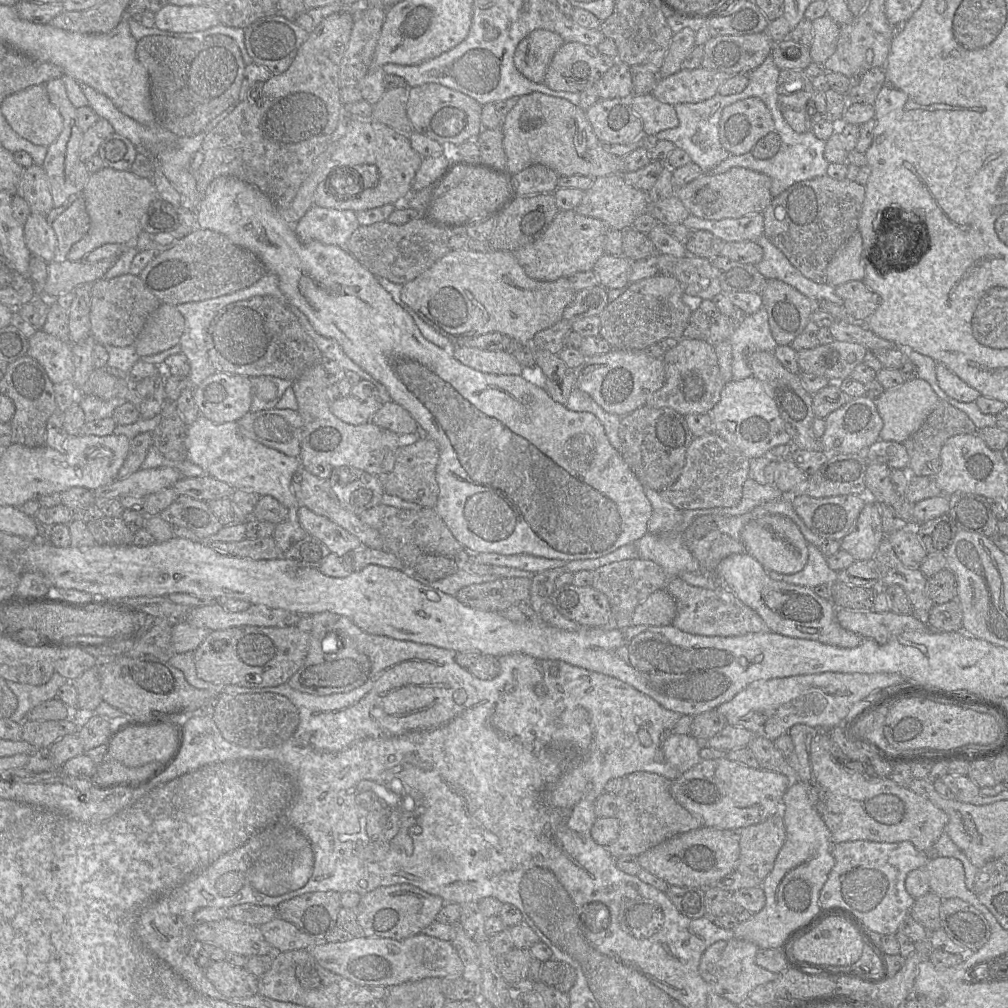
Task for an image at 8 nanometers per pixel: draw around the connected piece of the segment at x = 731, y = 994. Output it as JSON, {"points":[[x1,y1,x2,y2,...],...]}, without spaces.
{"points":[[733,938,718,941,709,946,703,953,699,972,713,991,735,1005,747,1003,749,993,758,985,773,982,778,974,770,972,755,962,758,947,749,941]]}

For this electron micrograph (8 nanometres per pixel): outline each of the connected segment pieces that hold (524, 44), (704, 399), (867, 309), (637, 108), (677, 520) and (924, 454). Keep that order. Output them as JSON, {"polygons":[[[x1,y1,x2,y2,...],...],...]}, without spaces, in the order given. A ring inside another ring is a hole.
{"polygons":[[[536,29,519,42,513,57,514,65,530,81,543,83,554,54,564,43,558,33]],[[681,338,678,344,665,352,665,382,647,400,651,408,671,408,682,416,709,413,720,400,723,382,714,346,705,340]],[[849,281,835,287,836,294,843,300,843,306,854,321,863,322,880,305,880,296,869,289,863,281]],[[651,93,632,95,629,105,641,119,643,135,653,139,657,133,678,126,679,119,673,105,660,102]],[[644,488,652,506,652,515,648,521,648,532,665,534,673,531,681,523,683,511,667,501,660,492]],[[940,399,921,427,902,443,909,456,908,474,935,477,941,467,940,452,946,440,955,435,974,433,977,428,972,420,963,411]]]}

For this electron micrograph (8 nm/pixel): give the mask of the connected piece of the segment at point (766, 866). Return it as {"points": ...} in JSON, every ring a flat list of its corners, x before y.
{"points":[[776,813,761,823,732,831,738,831,739,834,740,856,736,870,763,881,771,872,776,857,786,840,786,828,782,813]]}

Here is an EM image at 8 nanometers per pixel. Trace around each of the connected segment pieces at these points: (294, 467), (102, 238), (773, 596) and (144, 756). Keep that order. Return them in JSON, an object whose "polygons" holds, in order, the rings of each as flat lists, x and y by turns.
{"polygons":[[[200,415,187,426,187,460,201,467,207,475,236,490,248,490,260,496,272,496,294,513,300,507,291,490,294,474,301,468,299,457,288,456,241,433,237,422,216,424]],[[105,167,91,174,83,190,90,217,89,232,75,243,66,260,80,262,93,250,110,243,131,245,144,230,144,216,158,191,153,180,134,175,131,171,119,171]],[[747,552,733,554,721,560,714,577,754,610,771,632,840,648,857,647,864,639,861,635,845,630,839,625,836,619,837,608,831,601,816,595,808,587,772,579,766,569]],[[165,724,128,727,111,737,108,757,127,767,141,767,150,762,168,764,179,749,182,735,183,731]]]}

